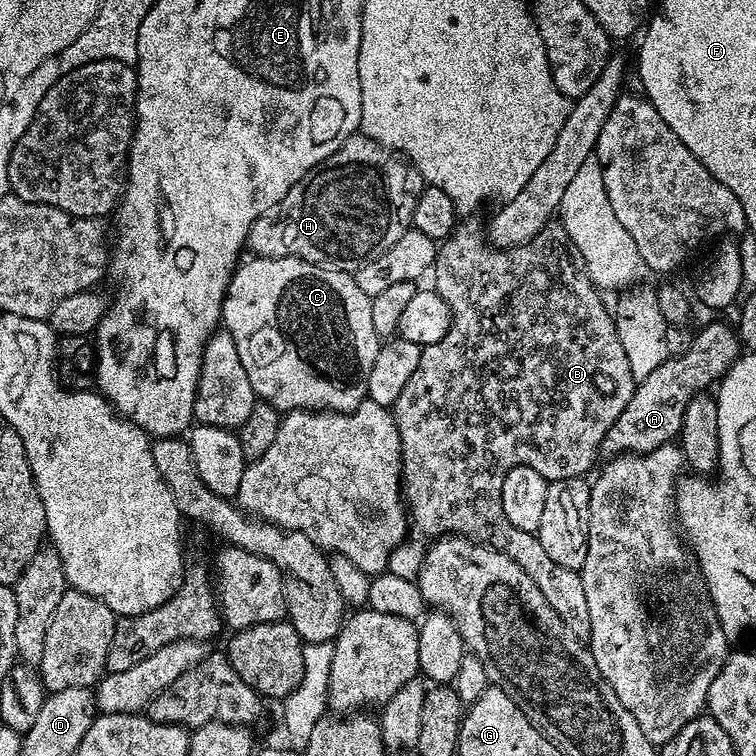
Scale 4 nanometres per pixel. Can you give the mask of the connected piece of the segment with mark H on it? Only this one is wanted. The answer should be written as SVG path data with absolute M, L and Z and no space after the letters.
M354 135L342 142L342 146L338 146L330 158L314 165L301 180L294 182L286 198L279 200L267 214L259 216L248 235L247 251L253 257L293 256L311 264L355 273L358 266L390 250L390 246L394 246L394 242L398 242L398 238L408 231L414 214L414 202L418 202L418 194L422 194L425 186L423 176L407 159L366 135Z

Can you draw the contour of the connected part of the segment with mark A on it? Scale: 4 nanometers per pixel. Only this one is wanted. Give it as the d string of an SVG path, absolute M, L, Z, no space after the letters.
M708 324L699 333L693 335L690 350L681 356L669 356L662 366L657 366L646 378L638 381L630 402L626 402L626 410L618 414L618 422L606 430L606 438L600 443L600 451L605 457L623 456L625 454L639 454L658 450L658 446L671 444L679 437L680 428L684 425L686 406L694 396L701 395L708 387L723 380L730 366L742 354L742 345L737 329L728 324Z

